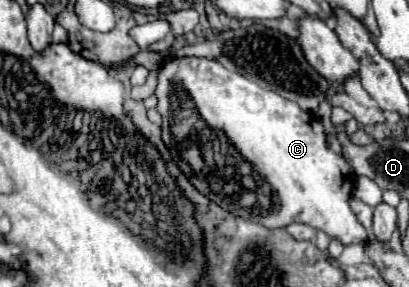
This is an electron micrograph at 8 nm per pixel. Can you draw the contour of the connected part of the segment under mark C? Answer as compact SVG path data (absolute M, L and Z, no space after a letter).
M170 54L164 58L164 62L162 62L160 70L158 70L156 96L158 96L158 110L162 114L162 140L170 148L174 162L186 174L186 178L202 194L206 194L212 202L216 202L224 210L228 210L228 212L232 212L232 214L236 214L236 216L240 216L244 220L258 222L258 224L262 224L266 228L282 228L282 226L288 226L290 222L302 222L302 224L308 224L312 228L324 230L328 236L338 238L342 244L364 244L368 240L368 234L366 234L364 226L356 220L354 212L350 210L350 196L352 196L352 186L354 186L354 174L350 174L348 162L340 154L336 154L336 152L332 152L328 148L326 132L324 132L324 126L320 124L320 120L316 116L312 116L310 112L304 112L296 102L278 96L272 90L260 88L256 82L244 78L242 74L226 70L222 64L218 64L214 60L206 60L206 58L172 58L170 60Z

